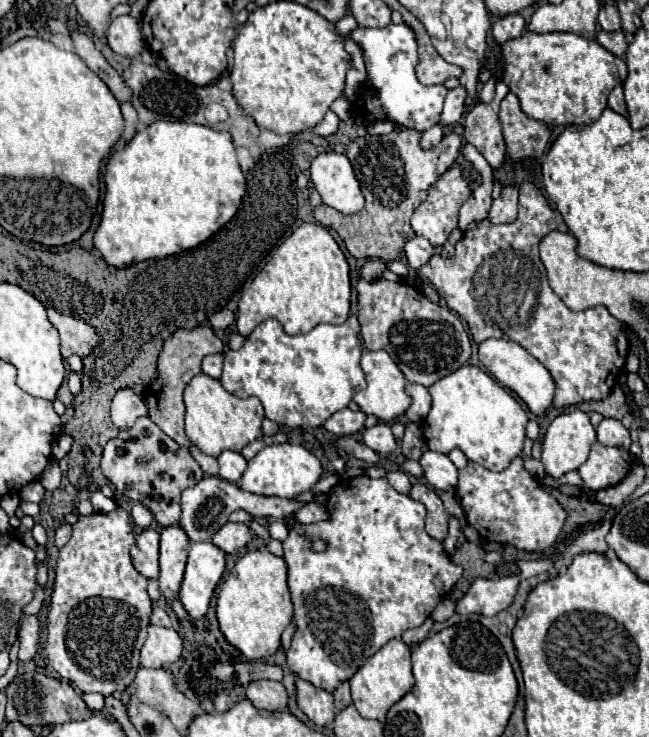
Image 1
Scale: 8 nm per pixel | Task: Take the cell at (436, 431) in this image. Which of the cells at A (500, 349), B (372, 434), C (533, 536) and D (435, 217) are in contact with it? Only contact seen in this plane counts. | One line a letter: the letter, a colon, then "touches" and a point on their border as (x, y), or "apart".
A: touches (494, 378)
B: apart
C: touches (491, 469)
D: apart

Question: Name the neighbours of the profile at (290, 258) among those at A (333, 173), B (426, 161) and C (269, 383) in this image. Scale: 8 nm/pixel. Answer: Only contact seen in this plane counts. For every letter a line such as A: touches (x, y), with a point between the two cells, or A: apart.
A: apart
B: touches (322, 224)
C: touches (297, 333)

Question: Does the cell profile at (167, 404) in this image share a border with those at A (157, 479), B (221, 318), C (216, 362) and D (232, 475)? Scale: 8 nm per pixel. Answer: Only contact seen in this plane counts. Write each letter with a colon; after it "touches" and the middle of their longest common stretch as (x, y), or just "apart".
A: touches (176, 443)
B: touches (212, 327)
C: touches (208, 355)
D: touches (217, 465)

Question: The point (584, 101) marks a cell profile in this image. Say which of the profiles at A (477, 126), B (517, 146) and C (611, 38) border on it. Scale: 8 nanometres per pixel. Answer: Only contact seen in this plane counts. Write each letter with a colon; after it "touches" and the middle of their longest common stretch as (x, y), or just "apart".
A: touches (504, 83)
B: touches (525, 113)
C: touches (607, 49)

